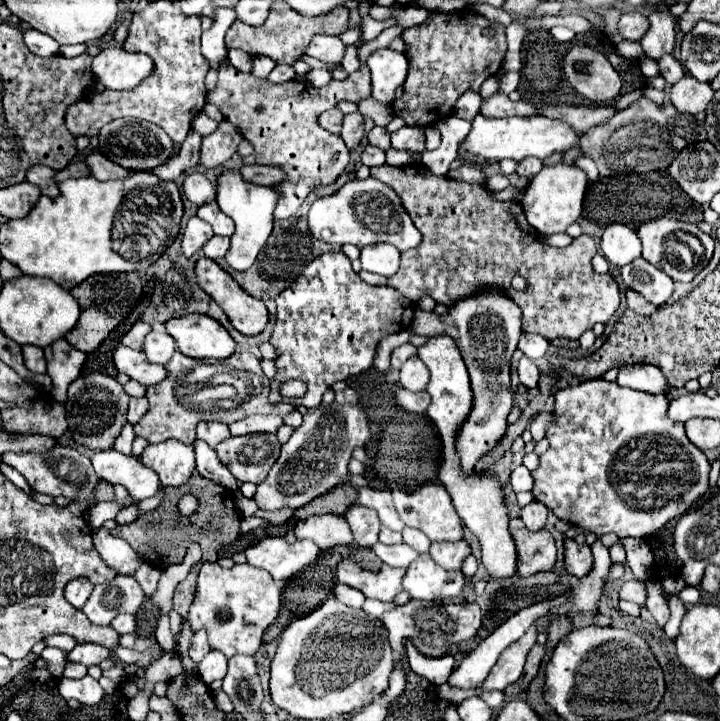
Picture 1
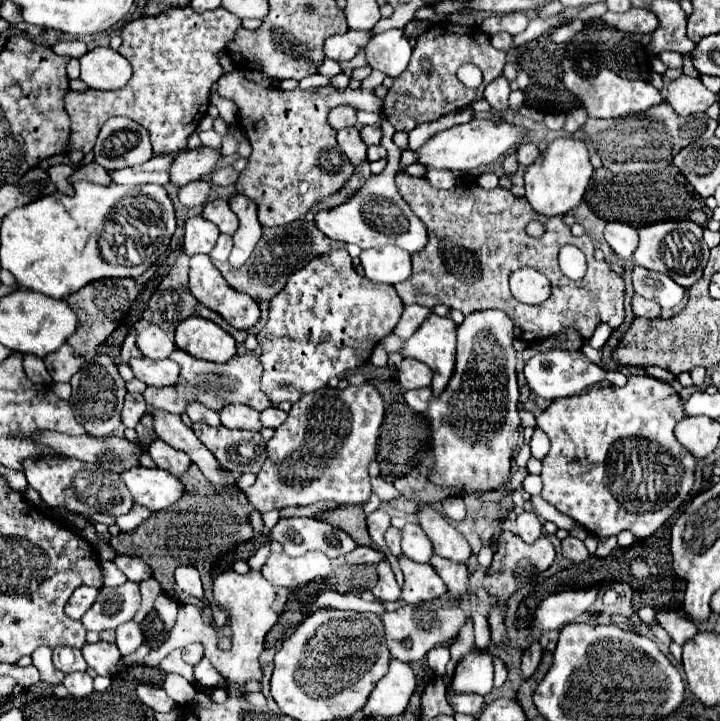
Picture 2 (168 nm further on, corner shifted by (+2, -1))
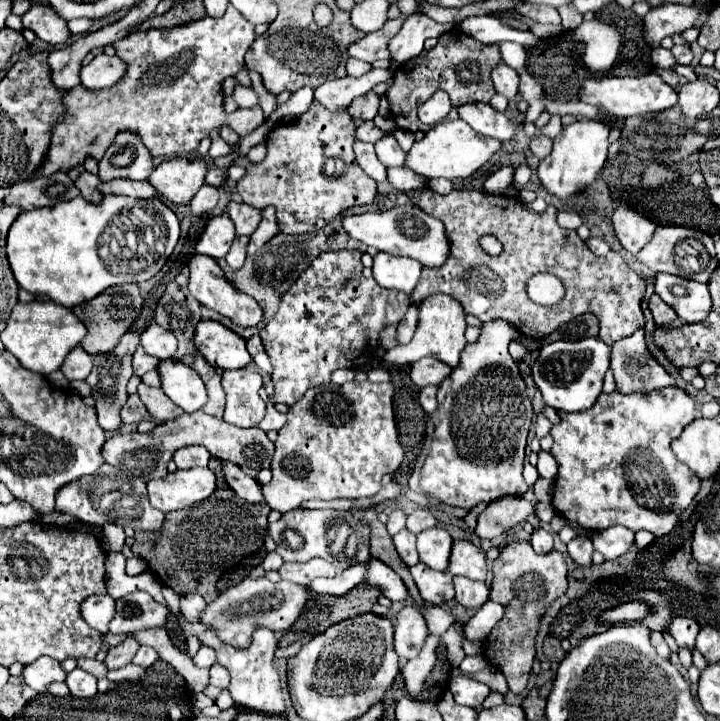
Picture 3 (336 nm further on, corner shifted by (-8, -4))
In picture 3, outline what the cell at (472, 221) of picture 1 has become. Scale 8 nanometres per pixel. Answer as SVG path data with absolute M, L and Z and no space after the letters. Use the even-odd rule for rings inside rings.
M423 188L407 192L407 196L423 212L445 224L451 242L451 254L443 266L421 270L421 280L413 292L417 304L429 294L443 292L457 298L465 312L477 316L481 322L495 318L507 320L517 332L537 338L549 336L561 324L583 312L593 312L601 324L599 338L609 346L645 324L641 310L645 280L635 274L617 252L595 256L575 230L565 230L557 224L559 210L555 206L535 214L527 212L517 198L475 190L453 190L447 196L441 196L431 188ZM483 234L493 234L501 240L501 256L493 258L481 250L479 238ZM537 272L551 272L565 284L565 298L559 304L549 308L529 300L525 284Z

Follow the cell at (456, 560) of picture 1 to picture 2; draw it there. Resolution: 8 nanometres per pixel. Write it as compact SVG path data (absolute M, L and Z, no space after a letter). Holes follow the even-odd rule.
M431 557L431 565L435 567L435 571L441 575L441 579L447 583L449 587L449 595L453 599L459 599L463 593L467 593L467 567L455 561L447 561L445 557Z

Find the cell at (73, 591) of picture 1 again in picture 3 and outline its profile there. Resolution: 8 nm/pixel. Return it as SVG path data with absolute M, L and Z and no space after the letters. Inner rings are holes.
M105 594L105 596L91 596L83 602L81 606L81 614L85 618L85 622L95 628L101 634L109 632L109 622L115 616L115 600Z

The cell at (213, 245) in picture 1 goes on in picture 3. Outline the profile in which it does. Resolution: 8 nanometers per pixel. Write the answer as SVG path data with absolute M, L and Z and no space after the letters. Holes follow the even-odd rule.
M237 236L237 238L233 240L231 250L229 250L229 254L225 256L225 260L227 260L227 264L229 264L231 268L241 268L241 266L243 266L247 244L249 244L249 238L247 238L247 236Z

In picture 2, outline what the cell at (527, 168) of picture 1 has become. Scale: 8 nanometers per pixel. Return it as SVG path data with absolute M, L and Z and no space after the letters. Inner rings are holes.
M525 143L521 145L521 149L517 149L517 161L523 167L529 167L537 157L539 157L539 149L535 143Z

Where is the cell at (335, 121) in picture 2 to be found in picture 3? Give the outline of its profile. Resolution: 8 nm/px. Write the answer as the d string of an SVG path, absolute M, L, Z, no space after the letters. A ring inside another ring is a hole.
M371 90L365 96L359 96L351 102L349 114L355 120L373 120L377 116L377 108L379 108L379 96Z

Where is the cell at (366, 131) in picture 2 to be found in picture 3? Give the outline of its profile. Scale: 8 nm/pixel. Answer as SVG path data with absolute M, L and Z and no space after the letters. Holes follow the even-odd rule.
M369 120L369 122L361 122L359 126L357 126L357 134L355 134L355 138L357 140L361 140L361 142L371 142L371 144L375 144L379 138L383 138L385 134L373 124L373 120Z

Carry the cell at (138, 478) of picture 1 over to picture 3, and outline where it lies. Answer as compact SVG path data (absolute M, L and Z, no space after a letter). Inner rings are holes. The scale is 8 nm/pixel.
M211 468L177 470L159 480L149 480L149 502L161 512L173 512L209 498L217 488L217 476Z

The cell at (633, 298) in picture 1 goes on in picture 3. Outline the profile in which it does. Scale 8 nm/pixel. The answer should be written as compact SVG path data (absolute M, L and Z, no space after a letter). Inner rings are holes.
M653 294L649 298L649 308L653 312L653 318L655 318L655 324L657 326L669 326L677 318L675 310L669 304L665 304L657 294Z

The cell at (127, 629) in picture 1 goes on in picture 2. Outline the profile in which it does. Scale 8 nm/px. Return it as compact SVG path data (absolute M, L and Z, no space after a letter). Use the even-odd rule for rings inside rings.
M129 621L117 627L117 647L121 651L121 655L129 655L133 653L141 643L143 643L143 631L139 627L139 623Z

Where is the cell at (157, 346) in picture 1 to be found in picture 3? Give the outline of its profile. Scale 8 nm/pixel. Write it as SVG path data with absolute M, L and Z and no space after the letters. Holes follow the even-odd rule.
M151 324L143 334L141 334L141 346L145 348L147 354L159 358L159 360L167 360L173 358L177 352L177 340L175 336L161 328L159 324Z

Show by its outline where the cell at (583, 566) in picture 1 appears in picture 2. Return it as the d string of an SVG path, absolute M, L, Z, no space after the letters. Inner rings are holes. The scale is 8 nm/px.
M567 537L561 541L561 549L563 549L563 555L571 561L571 563L583 563L587 561L589 557L589 551L587 547L583 545L583 541L575 539L575 537Z

